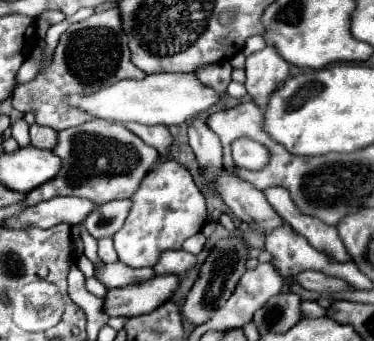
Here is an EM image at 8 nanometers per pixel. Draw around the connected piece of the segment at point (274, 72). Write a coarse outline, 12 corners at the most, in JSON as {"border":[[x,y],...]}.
{"border":[[265,46],[247,58],[245,88],[261,110],[289,78],[289,64]]}

